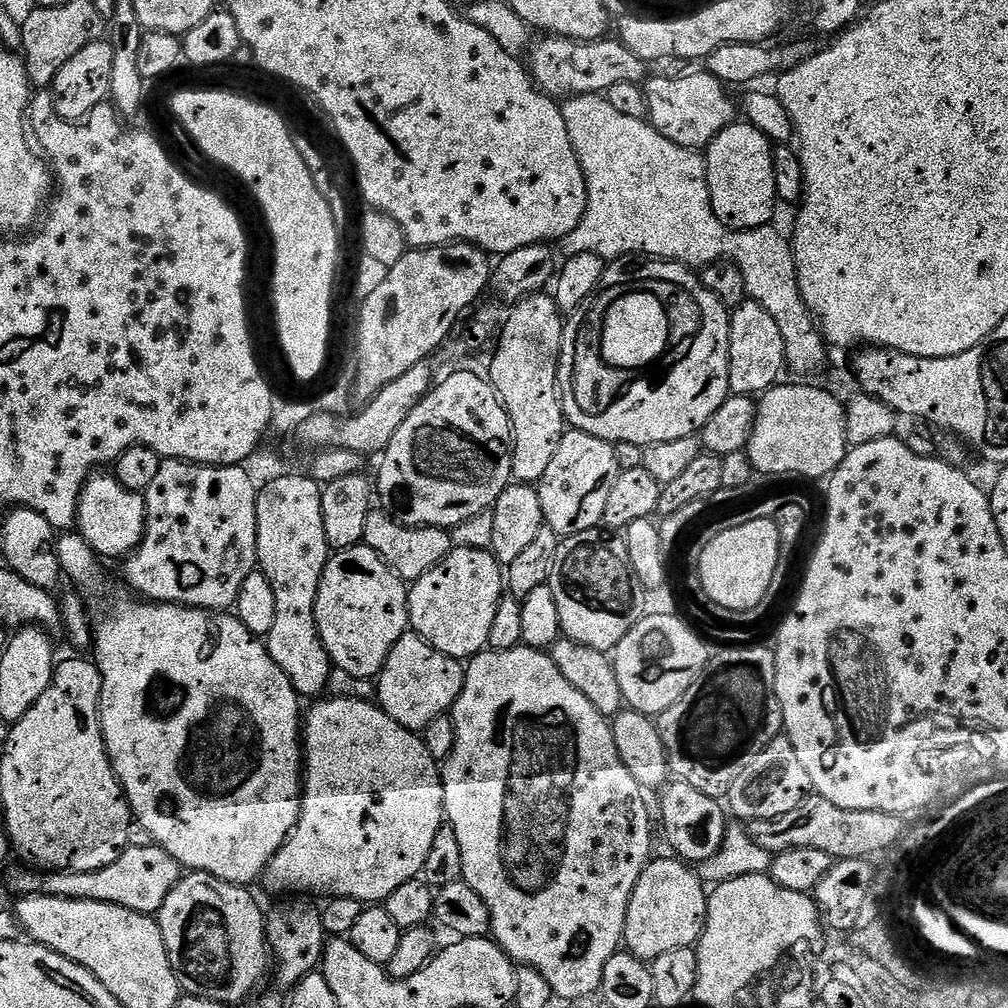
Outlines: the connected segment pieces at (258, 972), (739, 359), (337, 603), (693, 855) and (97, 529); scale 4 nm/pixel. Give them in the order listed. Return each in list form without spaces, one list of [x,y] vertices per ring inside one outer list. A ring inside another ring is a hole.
[[[189,871],[181,875],[178,886],[166,894],[166,902],[158,913],[158,923],[170,966],[187,995],[201,996],[203,1000],[213,1000],[222,1006],[240,1004],[263,982],[270,961],[266,912],[256,905],[248,891],[247,887],[214,878],[209,872]]]
[[[750,299],[731,309],[728,347],[728,387],[731,395],[759,397],[781,379],[780,371],[785,371],[785,368],[784,343],[774,318],[766,314],[761,304]]]
[[[363,542],[355,544],[353,548],[333,551],[329,555],[322,582],[318,586],[316,621],[328,657],[335,667],[346,670],[346,674],[354,674],[354,678],[372,680],[379,677],[380,671],[386,666],[386,658],[390,658],[390,650],[394,650],[398,638],[409,631],[408,590],[409,585],[389,570],[384,559]]]
[[[679,782],[665,783],[660,794],[660,820],[658,816],[658,824],[659,827],[660,824],[664,827],[664,836],[668,839],[669,846],[677,852],[673,853],[681,861],[687,862],[692,866],[699,866],[706,863],[707,860],[718,852],[724,841],[724,830],[726,827],[726,819],[724,820],[724,812],[726,816],[725,805],[720,800],[715,800],[706,794],[702,794],[702,790],[694,790],[694,786]]]
[[[93,475],[80,489],[80,504],[76,507],[76,524],[79,535],[83,536],[97,557],[127,557],[135,552],[144,537],[146,510],[141,493],[126,490],[116,481],[115,475]]]

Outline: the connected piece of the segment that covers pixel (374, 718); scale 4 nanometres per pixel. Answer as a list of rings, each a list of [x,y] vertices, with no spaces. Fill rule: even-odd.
[[[327,698],[327,699],[328,699],[328,700],[324,700],[324,699],[321,699],[321,700],[320,700],[320,701],[319,701],[319,702],[316,702],[316,703],[320,703],[320,702],[321,702],[321,704],[316,704],[316,705],[314,705],[314,706],[313,706],[313,708],[312,708],[312,709],[310,709],[310,710],[309,710],[309,712],[308,712],[308,709],[307,709],[307,712],[306,712],[306,715],[305,715],[305,716],[304,716],[304,717],[303,717],[303,720],[302,720],[302,795],[301,795],[301,797],[300,797],[300,817],[299,817],[299,818],[298,818],[298,822],[297,822],[297,823],[296,823],[296,825],[295,825],[295,826],[294,826],[294,830],[293,830],[293,831],[292,831],[292,833],[290,833],[290,834],[289,834],[289,836],[288,836],[288,839],[287,839],[287,840],[285,840],[285,841],[284,841],[284,844],[283,844],[283,845],[282,845],[282,846],[281,846],[281,847],[280,847],[280,849],[279,849],[279,850],[278,850],[278,854],[274,854],[274,858],[273,858],[273,859],[272,859],[272,860],[271,860],[271,861],[270,861],[270,863],[268,863],[268,865],[266,865],[266,867],[264,867],[264,874],[263,874],[263,877],[262,877],[262,885],[263,885],[263,884],[264,884],[264,888],[265,888],[265,890],[266,890],[266,891],[268,891],[268,892],[269,892],[269,894],[270,894],[270,895],[272,895],[272,896],[276,896],[276,897],[272,897],[272,898],[316,898],[316,897],[312,897],[312,896],[324,896],[324,897],[323,897],[323,898],[335,898],[335,897],[338,897],[338,896],[341,896],[341,897],[342,897],[342,898],[354,898],[354,899],[355,899],[355,900],[359,900],[359,901],[360,901],[360,903],[361,903],[361,904],[363,904],[363,905],[365,905],[365,906],[376,906],[376,905],[379,905],[379,904],[380,904],[380,903],[381,903],[381,902],[382,902],[382,901],[383,901],[383,900],[384,900],[384,899],[385,899],[385,898],[387,898],[387,896],[389,896],[389,895],[390,895],[390,894],[394,894],[394,890],[398,890],[398,886],[402,886],[402,882],[406,882],[406,881],[407,881],[407,880],[414,880],[414,879],[417,879],[417,877],[419,877],[419,876],[420,876],[420,875],[421,875],[421,873],[423,873],[423,870],[424,870],[424,863],[425,863],[425,862],[426,862],[426,854],[430,854],[430,850],[431,850],[431,847],[432,847],[432,846],[433,846],[433,845],[434,845],[434,838],[435,838],[435,835],[436,835],[436,834],[438,834],[438,832],[439,832],[439,830],[440,830],[440,828],[442,828],[442,827],[445,827],[445,824],[446,824],[446,817],[445,817],[445,815],[444,815],[444,782],[443,782],[443,779],[442,779],[442,772],[441,772],[441,769],[440,769],[440,768],[439,768],[439,767],[438,767],[438,762],[437,762],[437,761],[436,761],[436,760],[435,760],[435,759],[434,759],[434,758],[430,758],[430,750],[426,750],[426,746],[425,746],[425,745],[424,745],[424,741],[423,741],[423,739],[421,739],[421,737],[420,737],[420,736],[419,736],[419,735],[417,735],[417,733],[416,733],[416,732],[415,732],[415,731],[413,731],[413,729],[411,729],[411,728],[404,728],[404,727],[403,727],[403,726],[402,726],[402,725],[400,725],[400,724],[399,724],[399,723],[398,723],[398,722],[394,722],[394,718],[390,718],[390,717],[389,717],[389,716],[388,716],[388,715],[386,715],[386,714],[385,714],[385,712],[384,712],[384,710],[383,710],[383,708],[381,708],[381,707],[379,707],[379,706],[377,706],[377,705],[376,705],[376,704],[375,704],[375,703],[372,703],[372,702],[369,702],[369,701],[366,701],[366,700],[349,700],[349,699],[347,699],[347,698]]]

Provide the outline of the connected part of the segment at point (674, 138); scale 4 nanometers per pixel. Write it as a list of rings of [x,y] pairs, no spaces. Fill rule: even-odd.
[[[706,70],[692,72],[689,76],[676,76],[673,80],[668,76],[656,76],[652,81],[650,80],[643,85],[644,97],[648,103],[647,119],[652,127],[658,130],[658,134],[670,138],[670,142],[674,142],[683,148],[704,150],[721,130],[733,123],[732,100],[728,97],[729,89]]]

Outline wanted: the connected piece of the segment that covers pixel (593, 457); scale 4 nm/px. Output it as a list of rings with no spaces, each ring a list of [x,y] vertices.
[[[565,431],[558,450],[554,450],[554,458],[550,458],[550,466],[546,466],[546,474],[542,474],[542,478],[538,481],[545,525],[552,528],[561,538],[582,534],[586,530],[597,527],[604,518],[610,486],[614,486],[620,472],[618,458],[614,458],[614,447],[607,440],[594,438],[585,432]]]

